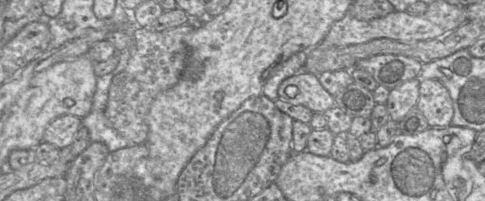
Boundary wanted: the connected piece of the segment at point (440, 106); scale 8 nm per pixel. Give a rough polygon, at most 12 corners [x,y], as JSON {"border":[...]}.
{"border":[[420,80],[416,107],[429,127],[452,125],[453,101],[440,81]]}

